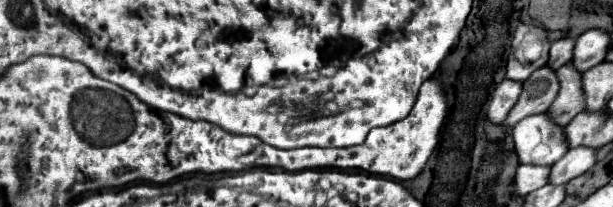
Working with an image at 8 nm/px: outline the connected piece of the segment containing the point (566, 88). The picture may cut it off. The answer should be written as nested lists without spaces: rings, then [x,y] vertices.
[[[566,63],[556,71],[556,75],[560,79],[560,93],[548,111],[558,125],[568,125],[568,121],[582,111],[582,73]]]

